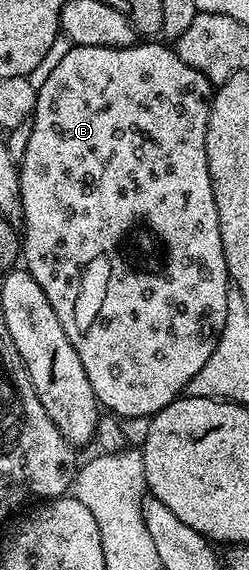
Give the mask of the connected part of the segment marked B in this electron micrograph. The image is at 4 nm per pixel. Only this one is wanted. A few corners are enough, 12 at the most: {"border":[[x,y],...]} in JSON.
{"border":[[76,47],[18,160],[21,259],[110,414],[229,305],[212,84]]}

